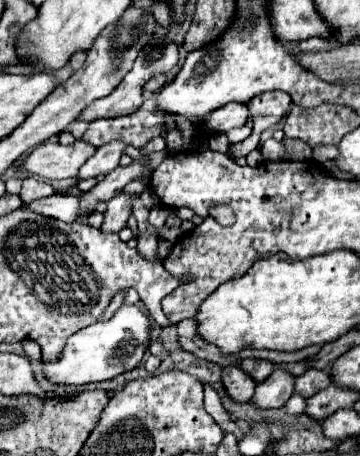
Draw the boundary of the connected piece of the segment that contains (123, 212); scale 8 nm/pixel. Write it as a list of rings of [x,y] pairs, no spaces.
[[[117,194],[113,200],[107,202],[107,212],[105,220],[101,224],[101,232],[105,234],[115,234],[127,226],[127,218],[131,216],[131,202],[135,194]]]

